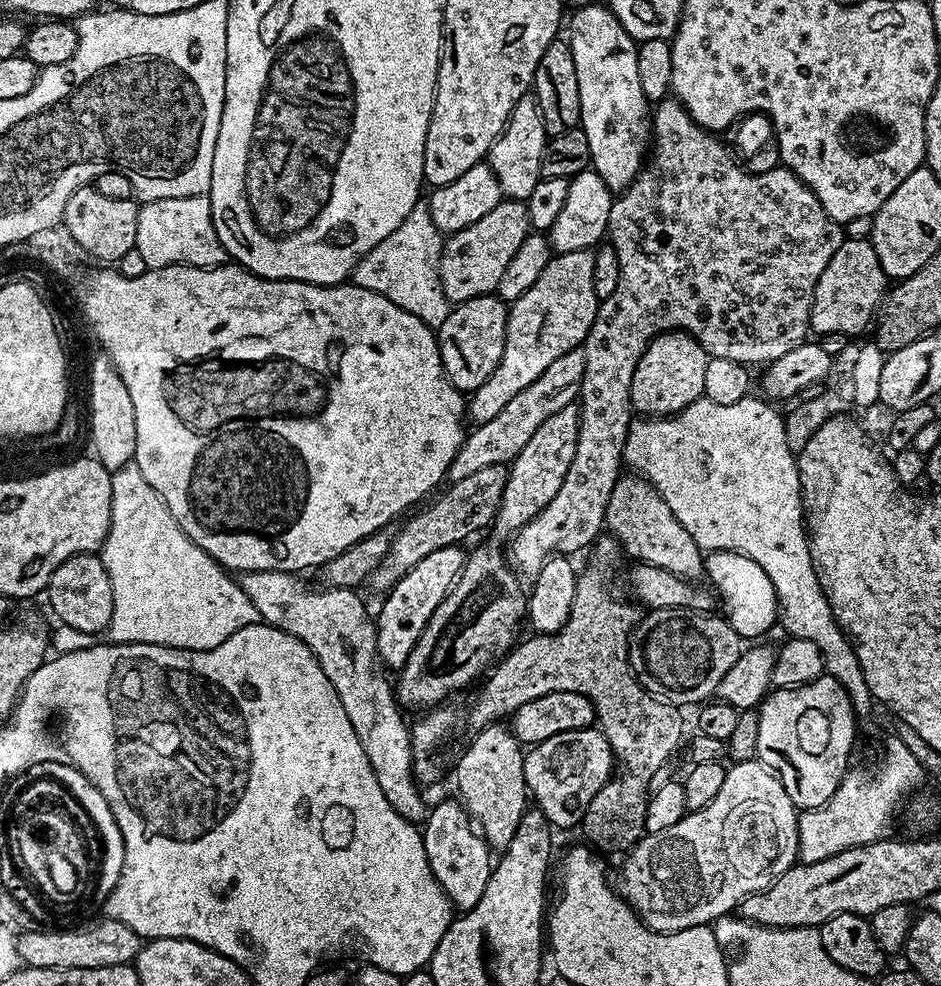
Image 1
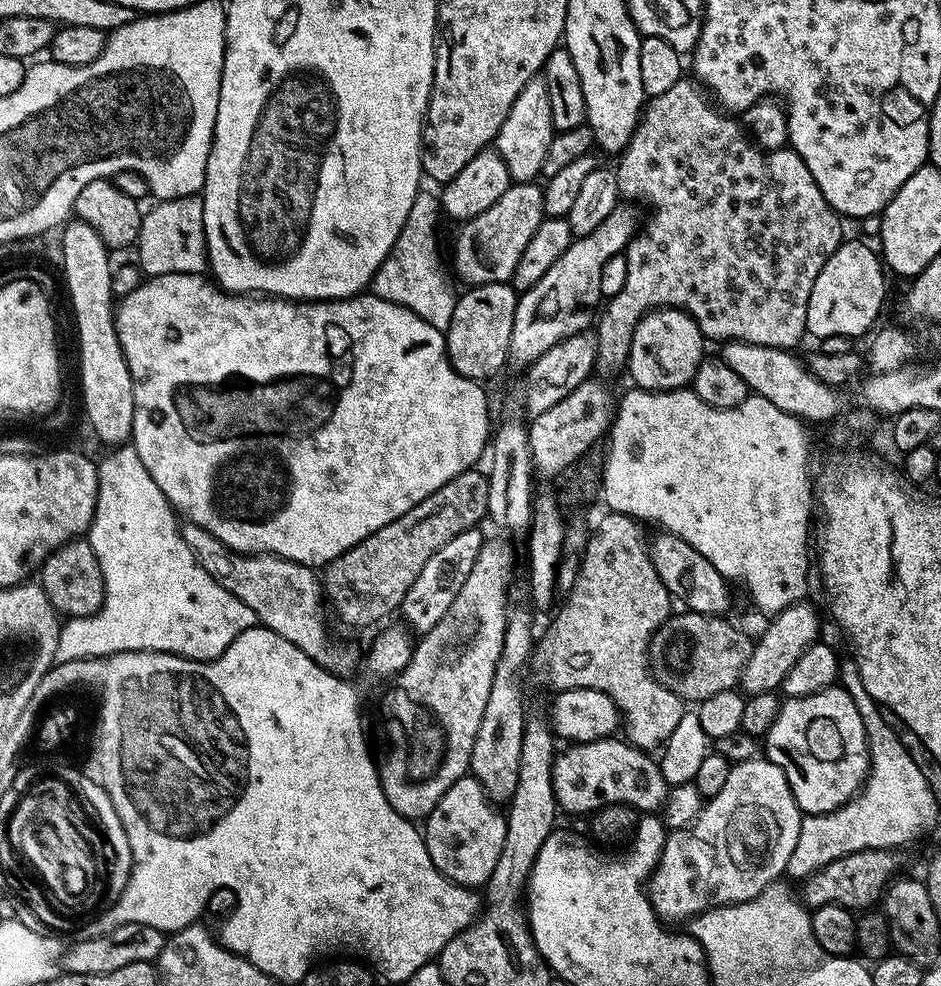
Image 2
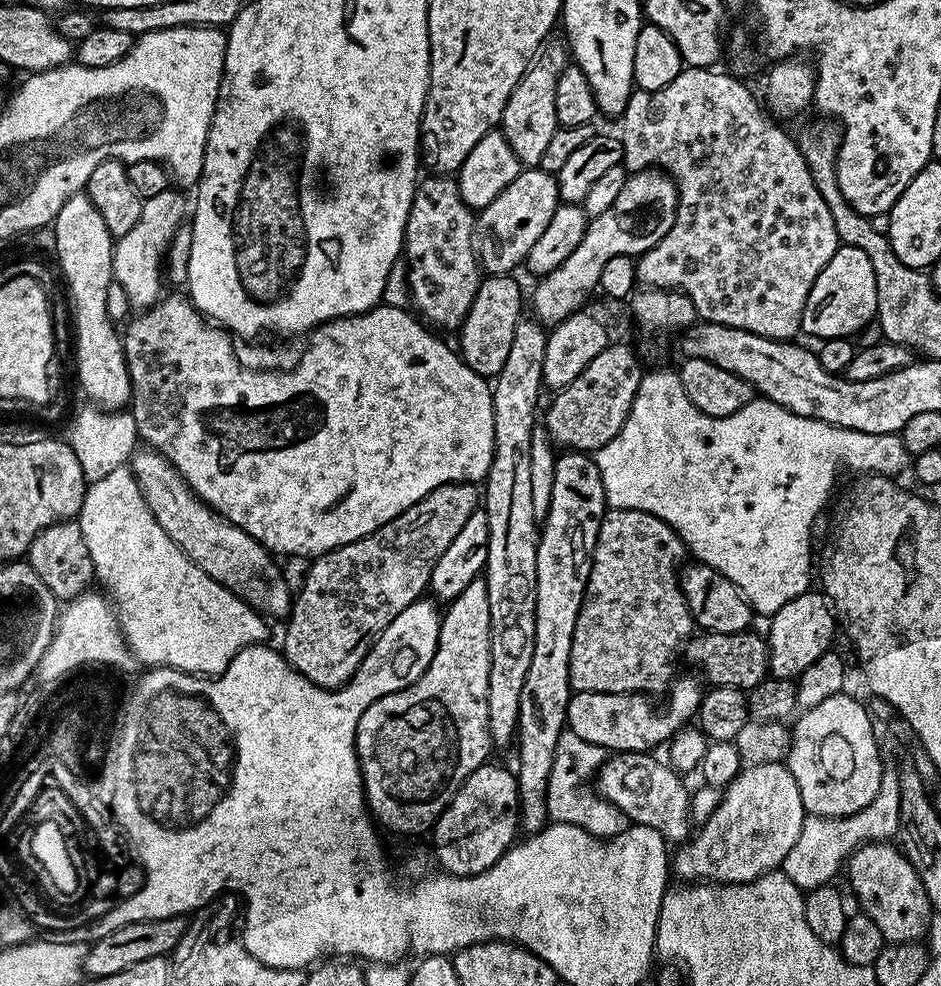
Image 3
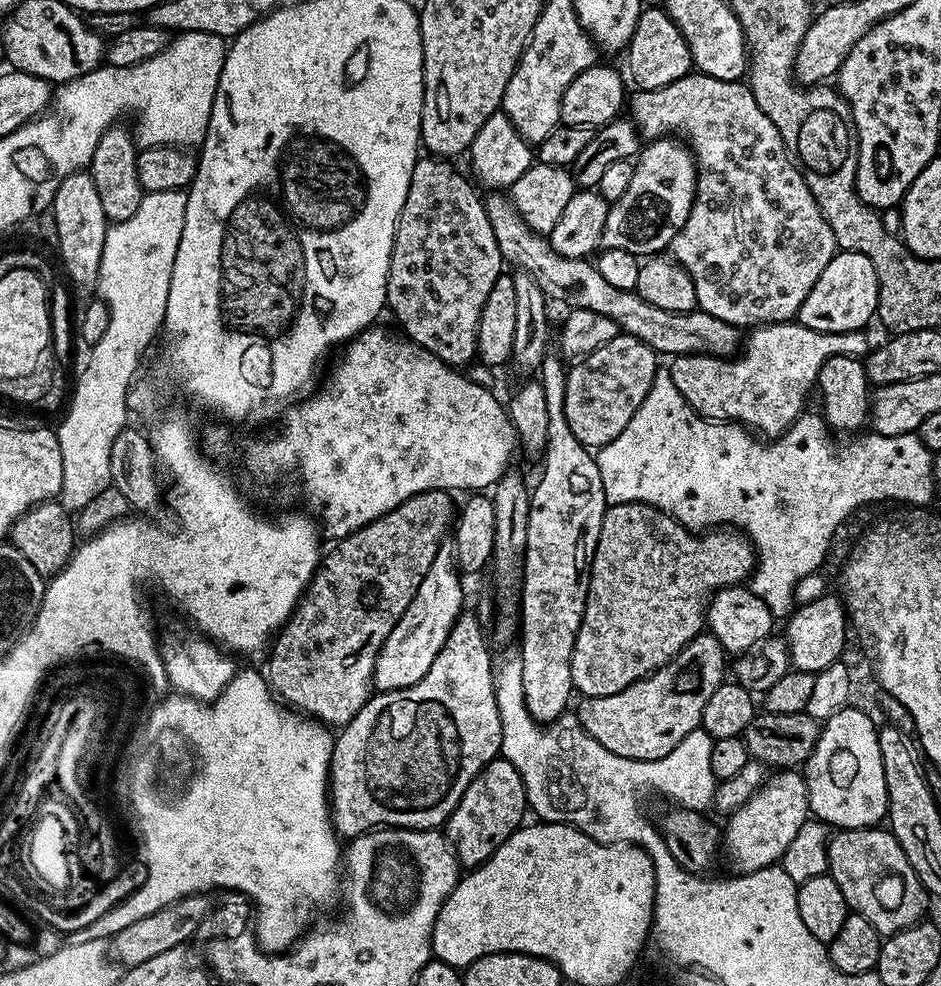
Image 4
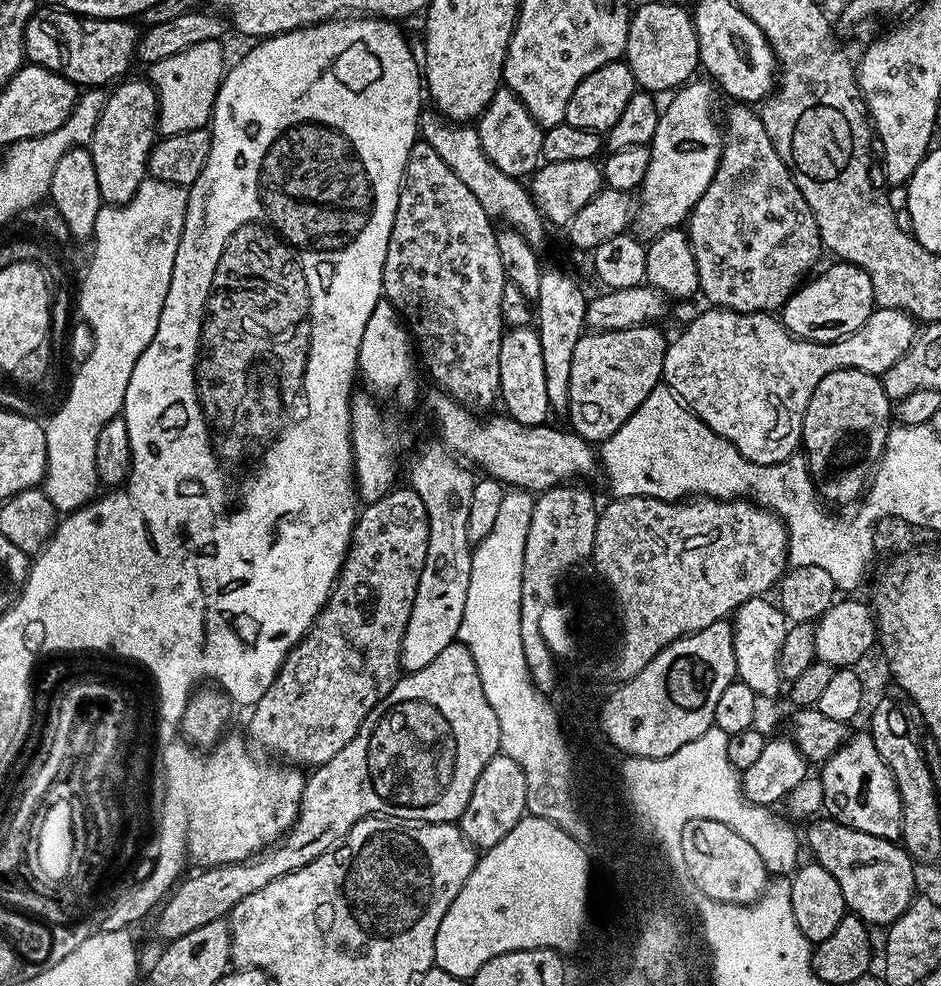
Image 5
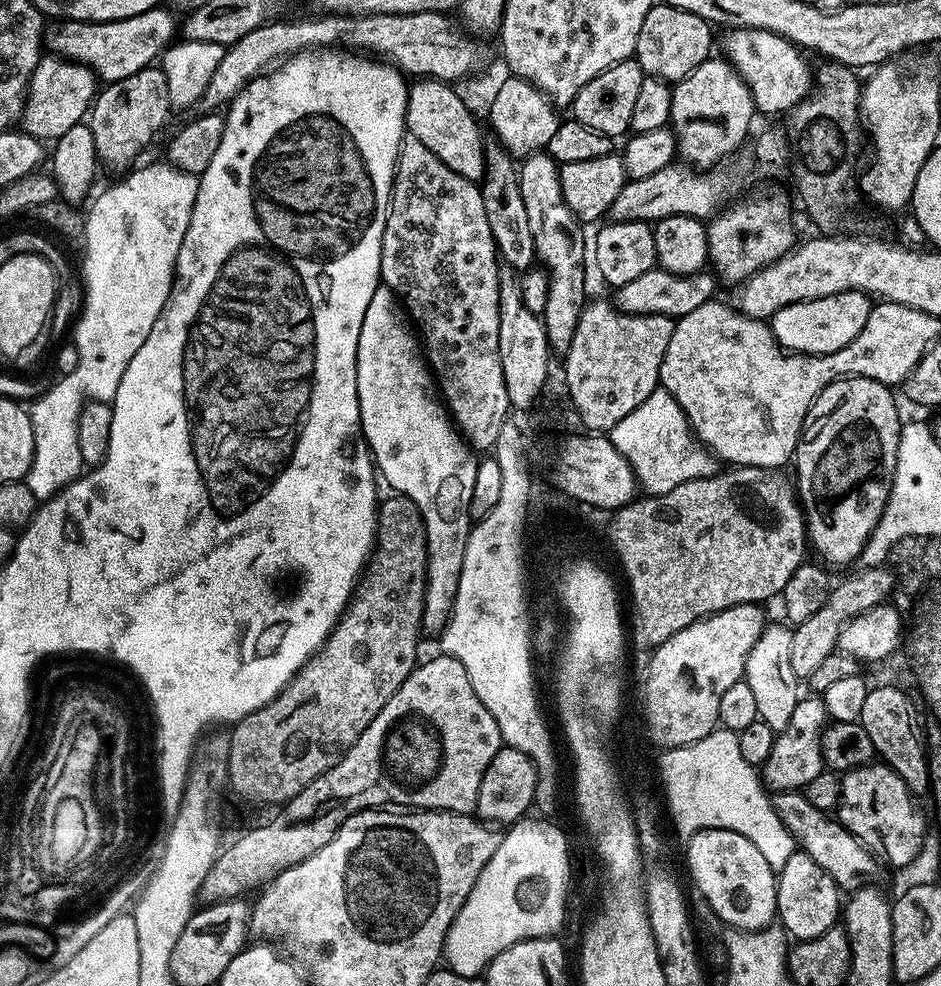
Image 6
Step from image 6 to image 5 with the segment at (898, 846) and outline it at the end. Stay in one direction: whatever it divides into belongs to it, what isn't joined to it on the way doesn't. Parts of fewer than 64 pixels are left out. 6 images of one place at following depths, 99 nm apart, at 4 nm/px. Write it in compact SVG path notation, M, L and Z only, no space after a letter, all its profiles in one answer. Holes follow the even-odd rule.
M867 731L849 735L843 746L822 765L818 775L824 791L823 811L831 819L878 838L901 839L904 827L898 788Z

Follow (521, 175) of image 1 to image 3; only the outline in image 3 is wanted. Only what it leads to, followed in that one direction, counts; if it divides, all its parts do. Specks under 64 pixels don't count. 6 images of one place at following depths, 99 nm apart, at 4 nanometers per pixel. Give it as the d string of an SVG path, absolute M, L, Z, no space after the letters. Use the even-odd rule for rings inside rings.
M549 39L532 59L518 86L514 86L498 125L506 142L510 142L510 150L514 150L514 154L524 166L539 166L546 145L549 144L550 138L554 138L558 127L554 110L554 90L558 86L558 74L562 74L562 70L570 63L570 52L563 39L556 39Z

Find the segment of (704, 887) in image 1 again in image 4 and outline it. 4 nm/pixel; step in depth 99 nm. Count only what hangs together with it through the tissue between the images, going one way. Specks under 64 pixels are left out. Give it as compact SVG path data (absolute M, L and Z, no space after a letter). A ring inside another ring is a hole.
M780 770L769 775L762 787L737 812L727 817L725 824L728 825L722 828L722 840L732 851L732 864L737 873L773 867L809 816L808 787L803 775L796 770Z

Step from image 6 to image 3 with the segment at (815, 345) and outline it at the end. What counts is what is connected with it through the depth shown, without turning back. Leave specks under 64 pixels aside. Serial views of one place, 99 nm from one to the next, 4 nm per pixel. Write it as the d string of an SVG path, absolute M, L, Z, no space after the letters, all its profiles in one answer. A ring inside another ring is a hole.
M841 246L836 249L834 258L826 262L822 274L814 282L810 290L810 298L806 298L806 310L800 323L803 335L817 336L817 341L833 340L839 336L855 337L859 328L873 323L876 315L878 290L874 282L874 266L870 266L870 258L862 254L862 250Z

